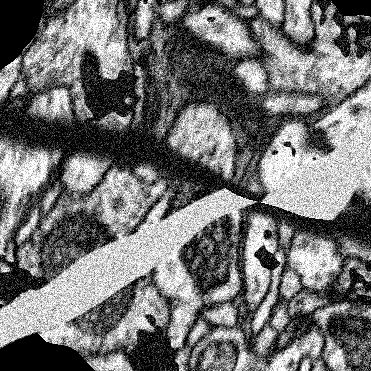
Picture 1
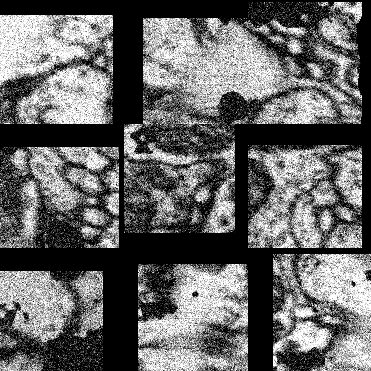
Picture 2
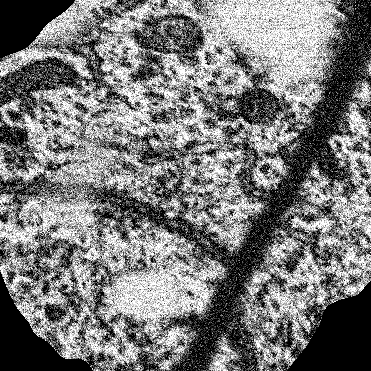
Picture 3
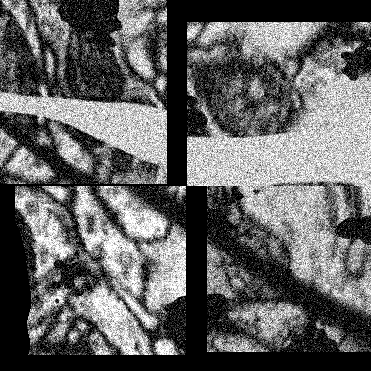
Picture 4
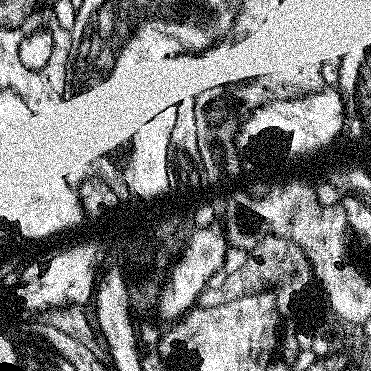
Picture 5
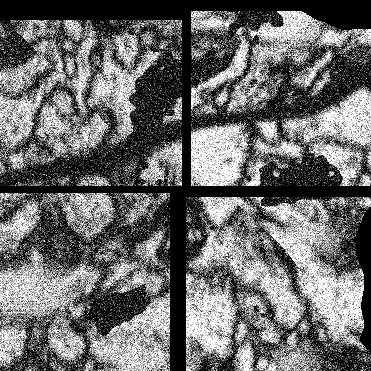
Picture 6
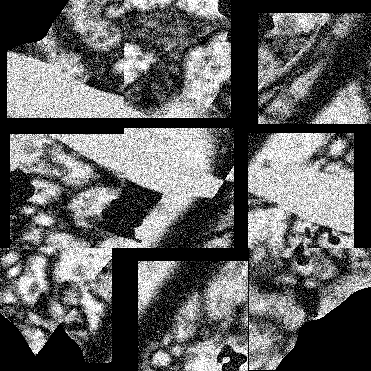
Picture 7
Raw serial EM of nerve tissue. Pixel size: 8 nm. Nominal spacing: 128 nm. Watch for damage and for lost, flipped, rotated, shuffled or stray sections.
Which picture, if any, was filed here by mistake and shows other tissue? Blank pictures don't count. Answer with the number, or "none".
3

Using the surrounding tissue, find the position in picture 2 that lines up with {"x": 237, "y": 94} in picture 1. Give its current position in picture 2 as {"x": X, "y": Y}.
{"x": 4, "y": 173}

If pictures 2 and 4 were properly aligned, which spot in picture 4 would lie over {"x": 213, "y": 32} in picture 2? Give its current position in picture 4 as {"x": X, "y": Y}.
{"x": 151, "y": 250}

